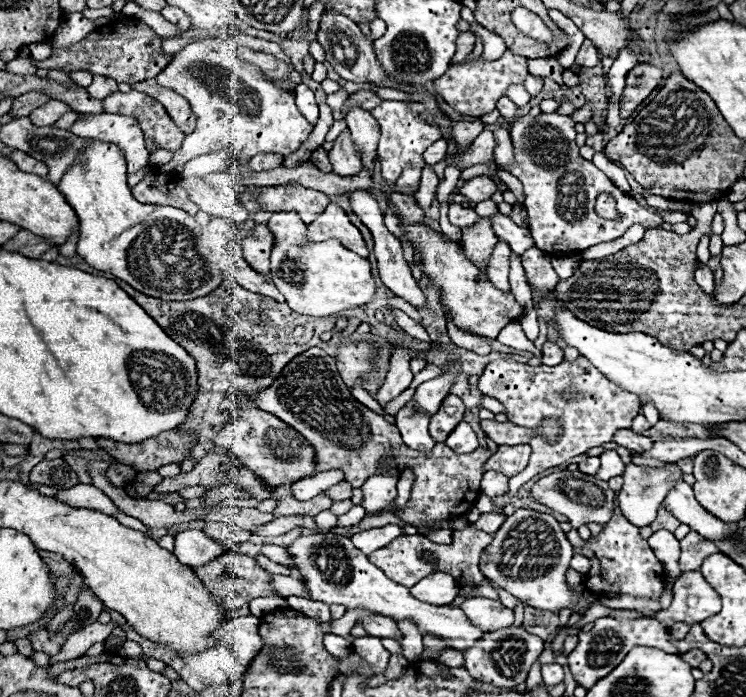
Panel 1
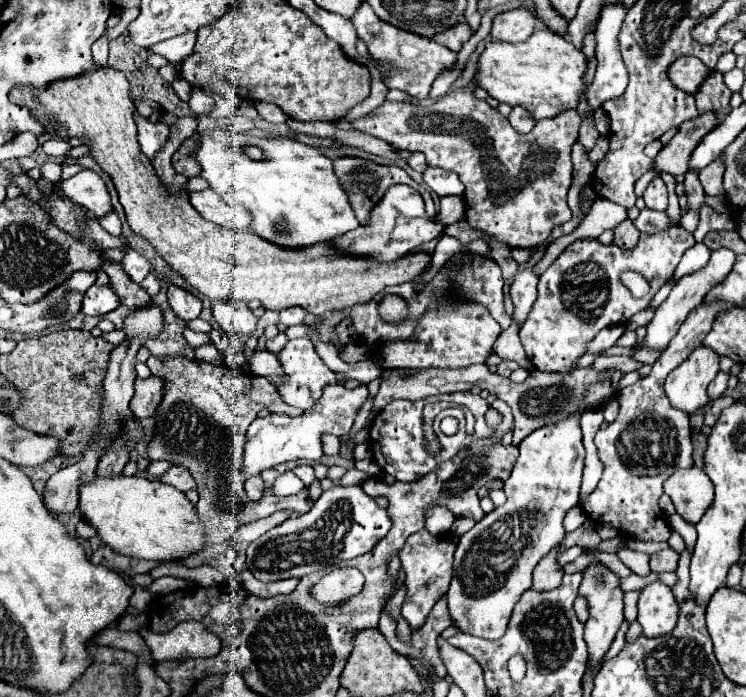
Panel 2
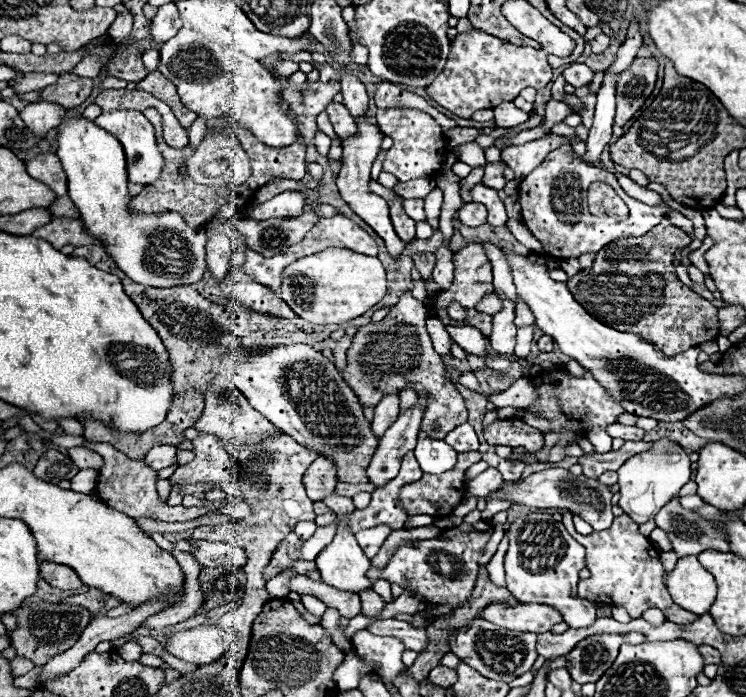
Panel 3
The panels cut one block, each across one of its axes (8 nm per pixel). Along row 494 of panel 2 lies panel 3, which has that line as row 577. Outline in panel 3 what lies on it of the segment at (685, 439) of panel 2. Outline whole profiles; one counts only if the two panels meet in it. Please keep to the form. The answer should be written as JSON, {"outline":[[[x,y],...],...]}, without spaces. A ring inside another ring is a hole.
{"outline":[[[564,512],[562,518],[566,530],[574,540],[578,540],[586,548],[586,568],[590,570],[590,578],[578,582],[578,596],[590,602],[600,604],[620,604],[624,606],[632,618],[640,618],[650,608],[666,610],[672,606],[672,598],[662,584],[662,562],[658,550],[652,542],[638,532],[638,524],[630,516],[618,516],[610,528],[602,532],[592,532],[582,536],[574,530],[570,512]]]}

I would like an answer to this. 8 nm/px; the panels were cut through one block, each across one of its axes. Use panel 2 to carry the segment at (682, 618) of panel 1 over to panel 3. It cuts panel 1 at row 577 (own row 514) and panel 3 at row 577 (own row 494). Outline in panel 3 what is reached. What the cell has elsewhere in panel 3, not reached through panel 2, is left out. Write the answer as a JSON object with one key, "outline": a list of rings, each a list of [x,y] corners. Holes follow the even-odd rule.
{"outline":[[[696,556],[680,558],[666,580],[672,600],[684,610],[700,616],[710,610],[716,596],[716,582],[710,572],[698,564]]]}

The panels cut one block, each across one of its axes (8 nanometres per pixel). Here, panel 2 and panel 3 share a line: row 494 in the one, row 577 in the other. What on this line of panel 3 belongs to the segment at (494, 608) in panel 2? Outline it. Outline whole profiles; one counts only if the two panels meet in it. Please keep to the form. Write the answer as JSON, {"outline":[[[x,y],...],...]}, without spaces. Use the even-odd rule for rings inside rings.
{"outline":[[[544,512],[522,514],[510,522],[508,542],[504,568],[506,584],[514,598],[528,604],[548,604],[556,608],[562,612],[570,628],[588,628],[595,622],[596,604],[578,598],[576,594],[576,584],[580,580],[578,572],[586,564],[586,550],[566,532],[562,522],[556,522]]]}

